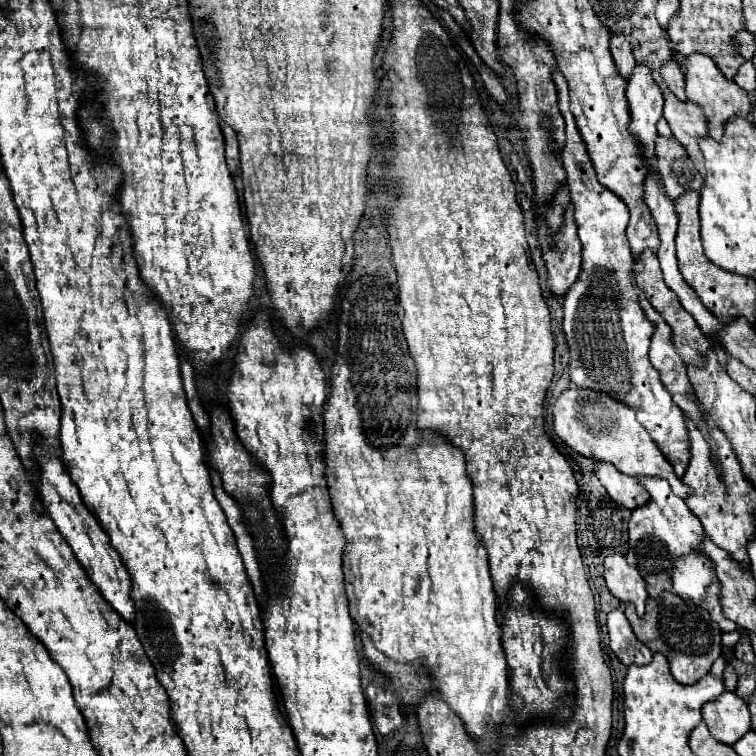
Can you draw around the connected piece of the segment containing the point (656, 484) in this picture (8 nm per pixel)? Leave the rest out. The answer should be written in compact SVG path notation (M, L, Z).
M638 478L638 482L650 492L650 502L636 508L628 522L630 550L626 558L630 566L636 566L636 570L642 574L642 578L646 580L646 590L652 598L658 598L662 592L690 598L694 604L706 606L710 618L714 618L722 632L734 632L736 624L722 614L722 608L718 604L720 582L714 574L714 562L710 562L706 554L698 552L698 542L704 534L700 520L690 512L686 502L670 490L666 480Z

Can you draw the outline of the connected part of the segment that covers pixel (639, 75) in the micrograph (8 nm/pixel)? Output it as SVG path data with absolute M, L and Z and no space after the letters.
M634 66L634 74L628 78L626 86L626 98L630 102L632 110L632 122L630 132L640 140L640 146L644 148L644 156L650 164L656 164L654 154L654 140L658 136L656 122L662 116L662 90L652 80L650 70L646 66Z

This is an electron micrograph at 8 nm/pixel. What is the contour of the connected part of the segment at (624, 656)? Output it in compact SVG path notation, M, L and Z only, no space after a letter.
M616 608L608 614L608 634L610 634L610 648L624 666L632 664L642 666L652 660L650 648L638 642L622 608Z

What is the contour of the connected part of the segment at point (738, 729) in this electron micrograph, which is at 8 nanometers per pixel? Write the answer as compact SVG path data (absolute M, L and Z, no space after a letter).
M724 692L706 702L702 706L702 718L710 734L728 746L738 742L750 730L748 706L740 696L736 696L736 692Z

